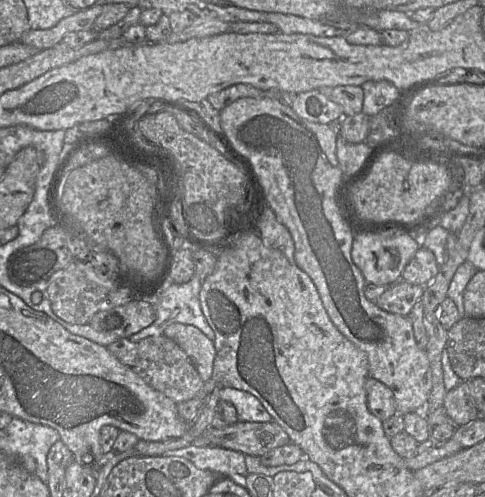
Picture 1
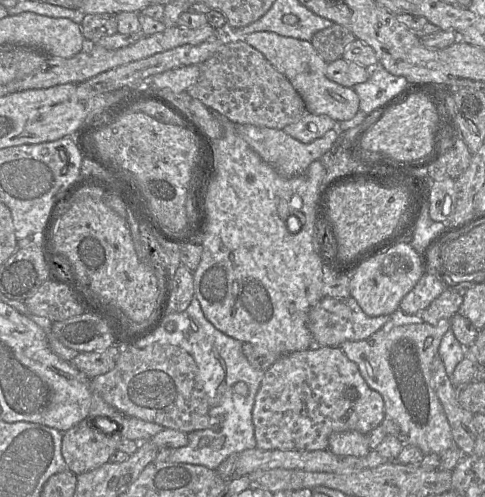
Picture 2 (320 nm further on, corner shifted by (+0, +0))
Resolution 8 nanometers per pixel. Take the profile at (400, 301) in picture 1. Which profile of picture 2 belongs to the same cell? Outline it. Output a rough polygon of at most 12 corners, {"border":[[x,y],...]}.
{"border":[[351,295],[308,314],[314,344],[364,340],[393,315],[369,316]]}

